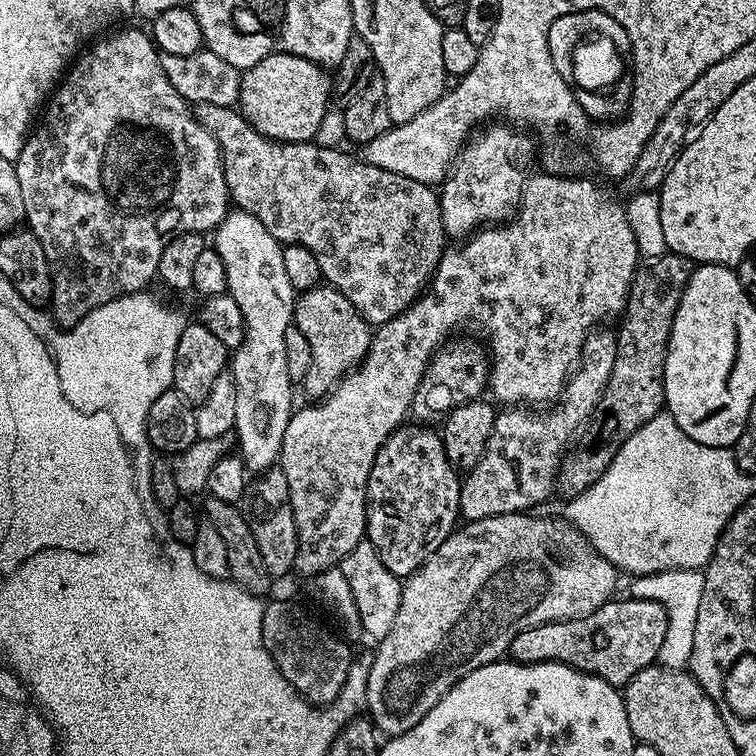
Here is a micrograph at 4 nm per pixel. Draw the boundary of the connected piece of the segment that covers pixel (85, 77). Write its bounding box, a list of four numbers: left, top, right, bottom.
[14,28,230,325]

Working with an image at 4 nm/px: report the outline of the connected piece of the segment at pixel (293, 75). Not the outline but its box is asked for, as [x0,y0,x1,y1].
[241,52,330,142]

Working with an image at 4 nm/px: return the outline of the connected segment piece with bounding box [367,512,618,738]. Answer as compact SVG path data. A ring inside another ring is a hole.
M511 512L469 523L467 525L468 533L465 536L458 537L459 535L457 535L455 539L441 548L437 555L433 556L431 560L427 560L419 572L413 573L412 576L403 581L400 589L400 601L398 602L398 615L394 618L394 626L390 626L390 630L385 636L379 637L380 649L377 650L376 657L372 660L372 669L368 672L369 710L367 709L367 711L370 713L372 723L376 726L377 733L384 735L385 732L385 737L391 738L406 734L411 728L418 726L418 722L422 722L422 718L426 718L426 714L430 714L432 707L462 677L501 659L511 649L514 638L518 638L518 634L522 634L522 630L530 630L539 624L551 624L554 620L577 620L583 616L589 616L613 599L614 593L612 591L616 588L617 569L606 557L601 556L591 544L585 541L575 524L567 518L555 520L552 516L532 515L536 514Z

